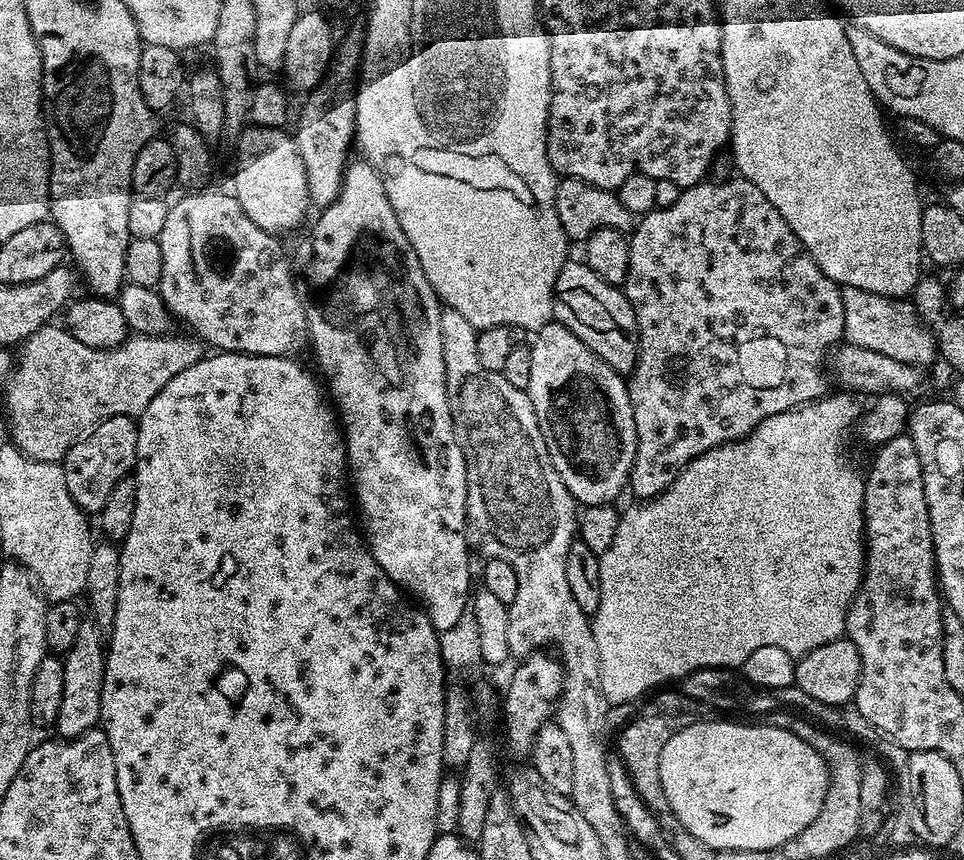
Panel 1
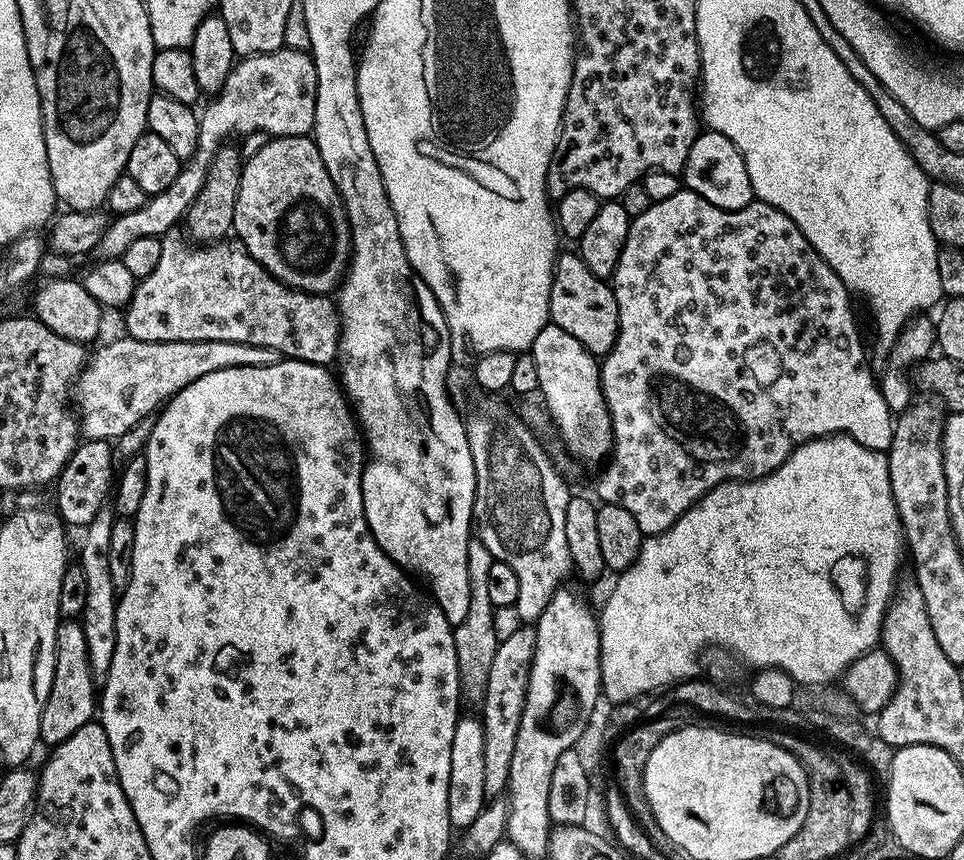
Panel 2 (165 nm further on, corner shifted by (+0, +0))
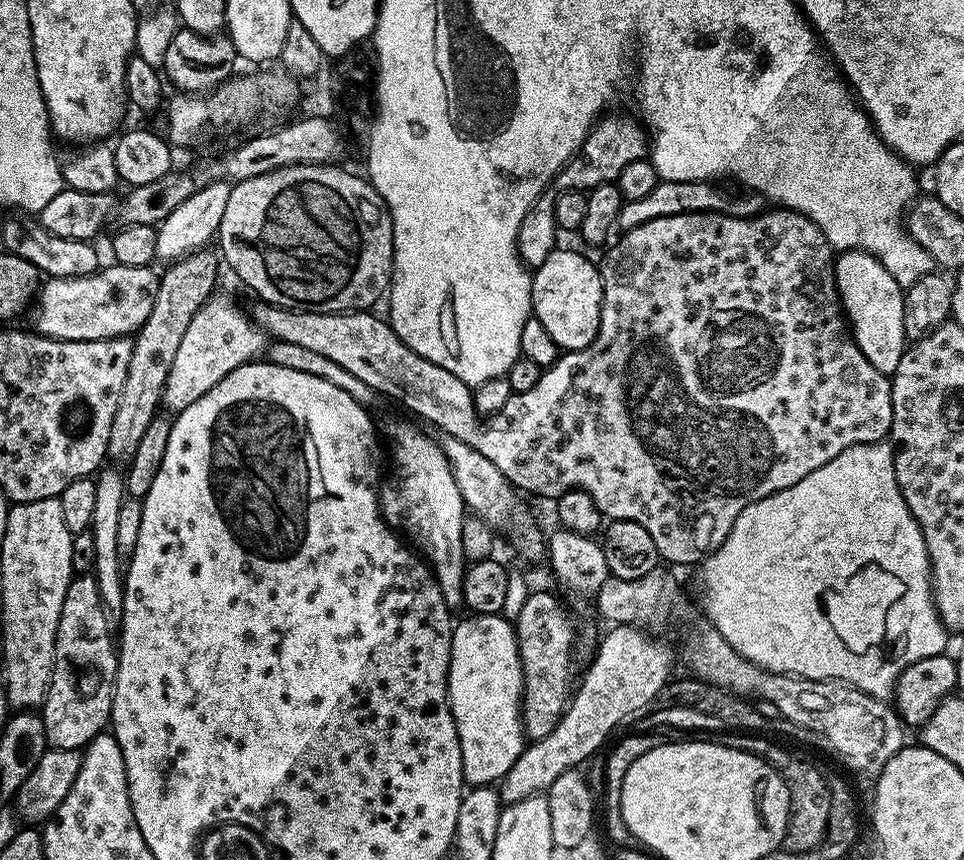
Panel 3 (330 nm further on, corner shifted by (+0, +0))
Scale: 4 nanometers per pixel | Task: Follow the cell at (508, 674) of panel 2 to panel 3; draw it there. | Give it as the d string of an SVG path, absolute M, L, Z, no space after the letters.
M529 591L526 603L518 613L514 622L516 629L516 641L518 642L518 654L524 671L524 699L520 706L520 718L524 721L524 734L529 741L540 740L564 716L564 709L570 703L570 697L574 692L574 680L572 684L572 651L576 648L576 628L572 625L572 616L568 608L552 592Z

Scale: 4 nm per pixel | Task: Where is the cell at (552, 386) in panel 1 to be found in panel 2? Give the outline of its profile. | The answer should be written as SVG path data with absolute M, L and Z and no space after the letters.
M551 322L545 324L538 338L534 338L530 351L538 369L538 392L539 395L544 395L543 407L546 412L548 407L565 450L580 464L603 465L612 454L612 419L602 394L600 364L597 357L588 352L586 346L582 346L582 342L574 338L574 334L566 334L562 326Z

